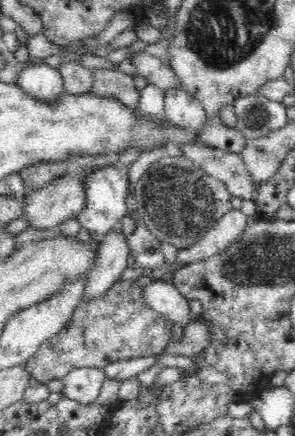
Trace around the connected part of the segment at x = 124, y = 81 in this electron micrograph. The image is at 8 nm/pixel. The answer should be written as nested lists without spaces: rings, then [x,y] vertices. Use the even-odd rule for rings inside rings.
[[[97,70],[95,96],[119,102],[131,114],[138,111],[141,93],[133,84],[133,78],[123,71]]]

